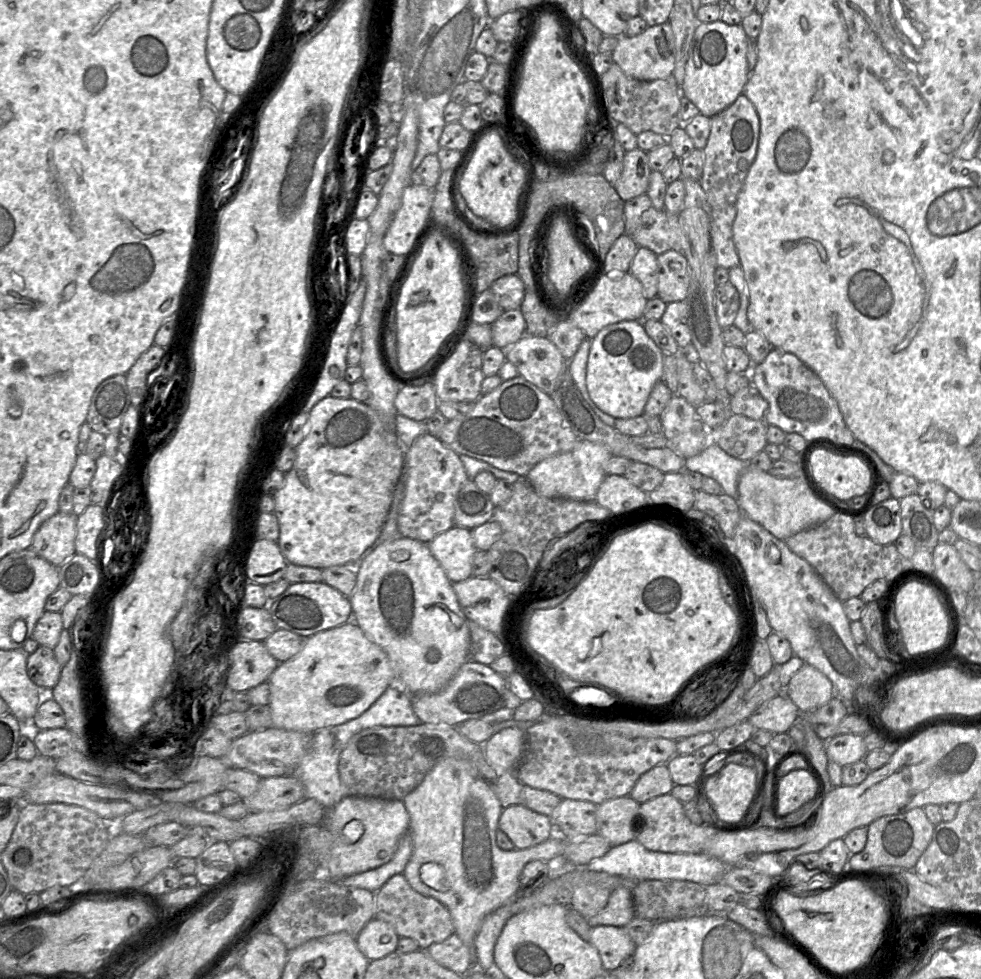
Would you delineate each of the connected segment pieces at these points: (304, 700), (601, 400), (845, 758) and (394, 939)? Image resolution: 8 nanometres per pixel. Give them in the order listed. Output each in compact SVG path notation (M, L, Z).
M345 623L338 627L318 632L309 638L304 638L301 651L294 658L286 662L279 663L278 667L271 674L267 682L270 686L269 707L272 714L272 726L284 730L313 733L322 728L339 725L360 716L385 692L389 686L395 686L395 671L386 652L380 646L372 642L357 624Z
M626 320L602 328L591 339L587 360L586 386L591 399L615 419L643 415L652 388L662 380L663 355L646 333L643 321Z
M854 734L835 735L826 741L826 754L829 761L840 766L858 762L867 754L864 737Z
M376 917L370 920L356 937L357 946L370 961L397 951L399 936L387 922Z

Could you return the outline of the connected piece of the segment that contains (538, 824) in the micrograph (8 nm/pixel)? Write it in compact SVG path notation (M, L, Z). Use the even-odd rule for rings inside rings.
M524 804L503 808L498 828L507 834L516 849L535 846L556 834L550 816L537 813Z

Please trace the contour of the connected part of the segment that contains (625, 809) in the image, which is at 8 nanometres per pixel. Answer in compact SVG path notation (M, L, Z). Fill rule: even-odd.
M629 795L608 799L597 805L597 834L612 847L635 839L639 807L640 803Z

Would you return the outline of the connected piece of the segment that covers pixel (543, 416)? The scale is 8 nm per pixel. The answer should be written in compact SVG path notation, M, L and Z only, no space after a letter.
M518 375L512 379L503 381L496 389L489 392L488 394L482 395L476 401L475 406L470 412L462 416L459 416L455 419L448 420L447 423L442 428L442 430L440 431L438 438L444 445L452 449L458 455L466 455L466 456L487 462L498 469L501 469L507 472L514 472L514 473L517 473L519 476L526 476L528 472L540 461L556 454L568 452L576 446L577 441L583 441L583 440L579 440L577 436L574 434L574 432L571 430L567 421L560 414L559 410L557 409L550 395L543 392L540 388L538 388L534 384L527 381L521 375Z

